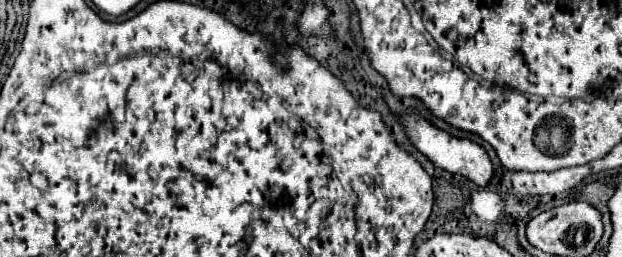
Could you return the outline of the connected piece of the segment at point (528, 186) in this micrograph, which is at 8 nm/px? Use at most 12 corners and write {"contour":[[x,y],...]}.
{"contour":[[591,165],[517,171],[521,195],[555,195],[591,175]]}

